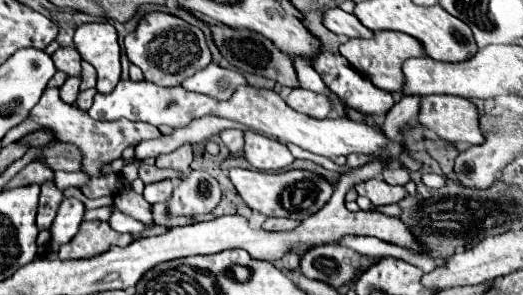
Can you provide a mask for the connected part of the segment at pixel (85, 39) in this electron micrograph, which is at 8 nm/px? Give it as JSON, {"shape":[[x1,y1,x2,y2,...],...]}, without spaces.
{"shape":[[85,23,75,31,75,47,97,69,97,91,111,93,121,79,121,49,111,23]]}

